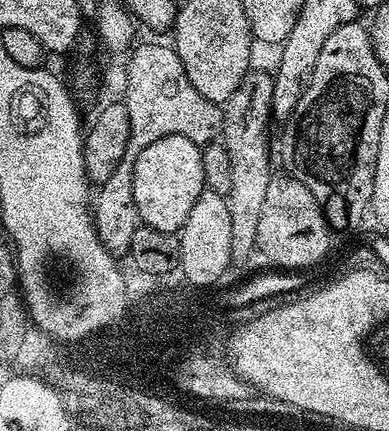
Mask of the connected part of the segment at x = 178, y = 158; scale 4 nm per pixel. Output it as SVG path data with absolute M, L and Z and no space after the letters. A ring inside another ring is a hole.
M170 136L158 138L138 154L133 164L134 202L139 219L147 227L179 233L194 202L206 190L201 149L188 137Z

